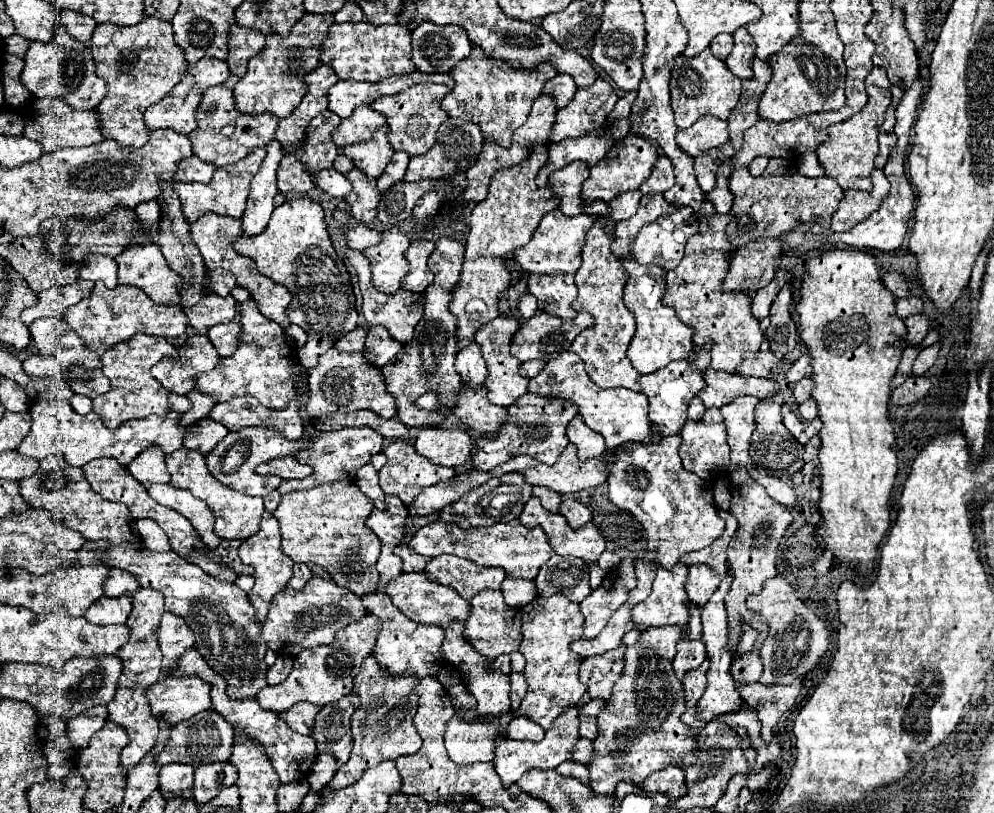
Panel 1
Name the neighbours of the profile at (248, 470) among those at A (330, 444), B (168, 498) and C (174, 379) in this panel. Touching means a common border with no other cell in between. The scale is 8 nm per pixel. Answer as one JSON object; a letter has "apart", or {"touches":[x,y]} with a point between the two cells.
{"A":{"touches":[303,447]},"B":"apart","C":"apart"}

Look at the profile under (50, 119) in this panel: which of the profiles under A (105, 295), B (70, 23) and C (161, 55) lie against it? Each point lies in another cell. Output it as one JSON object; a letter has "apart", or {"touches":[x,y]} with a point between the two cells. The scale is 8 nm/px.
{"A":"apart","B":"apart","C":{"touches":[99,124]}}

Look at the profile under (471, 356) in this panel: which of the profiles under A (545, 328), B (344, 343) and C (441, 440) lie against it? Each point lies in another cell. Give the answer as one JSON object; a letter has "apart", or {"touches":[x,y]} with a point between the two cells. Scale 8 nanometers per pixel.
{"A":"apart","B":"apart","C":"apart"}

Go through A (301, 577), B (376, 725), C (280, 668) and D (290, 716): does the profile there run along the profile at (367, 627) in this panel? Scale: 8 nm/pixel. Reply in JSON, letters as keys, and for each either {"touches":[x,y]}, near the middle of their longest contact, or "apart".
{"A":"apart","B":{"touches":[358,671]},"C":{"touches":[285,678]},"D":{"touches":[299,702]}}

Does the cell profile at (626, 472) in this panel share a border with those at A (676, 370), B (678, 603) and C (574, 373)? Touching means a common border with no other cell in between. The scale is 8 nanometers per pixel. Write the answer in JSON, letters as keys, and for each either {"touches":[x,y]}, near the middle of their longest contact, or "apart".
{"A":{"touches":[661,440]},"B":{"touches":[668,567]},"C":{"touches":[628,441]}}

